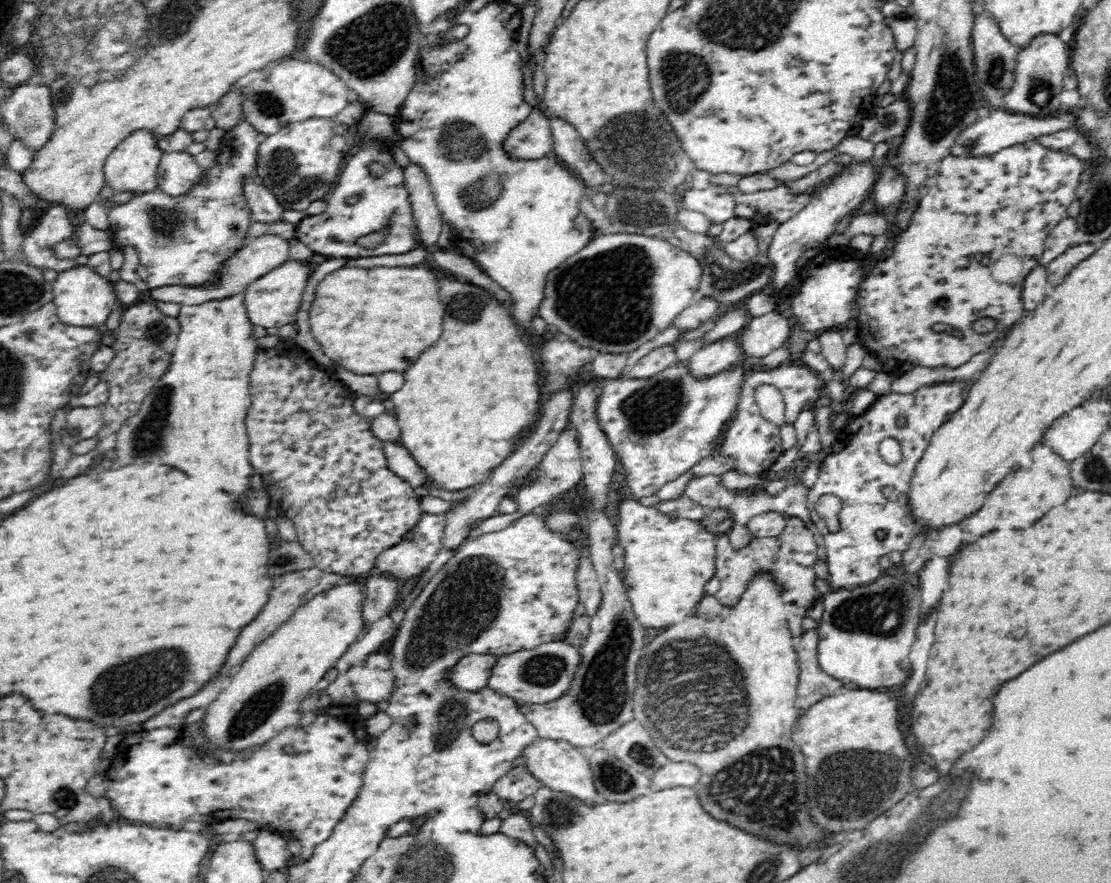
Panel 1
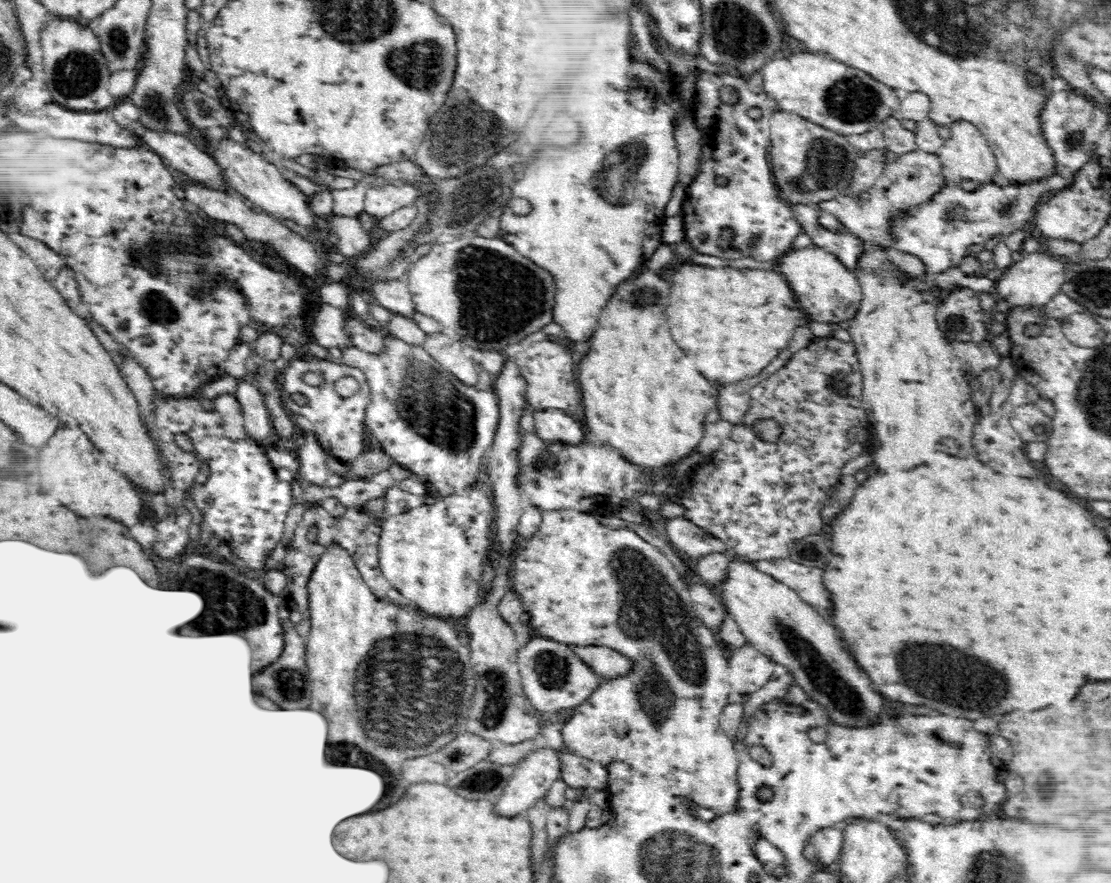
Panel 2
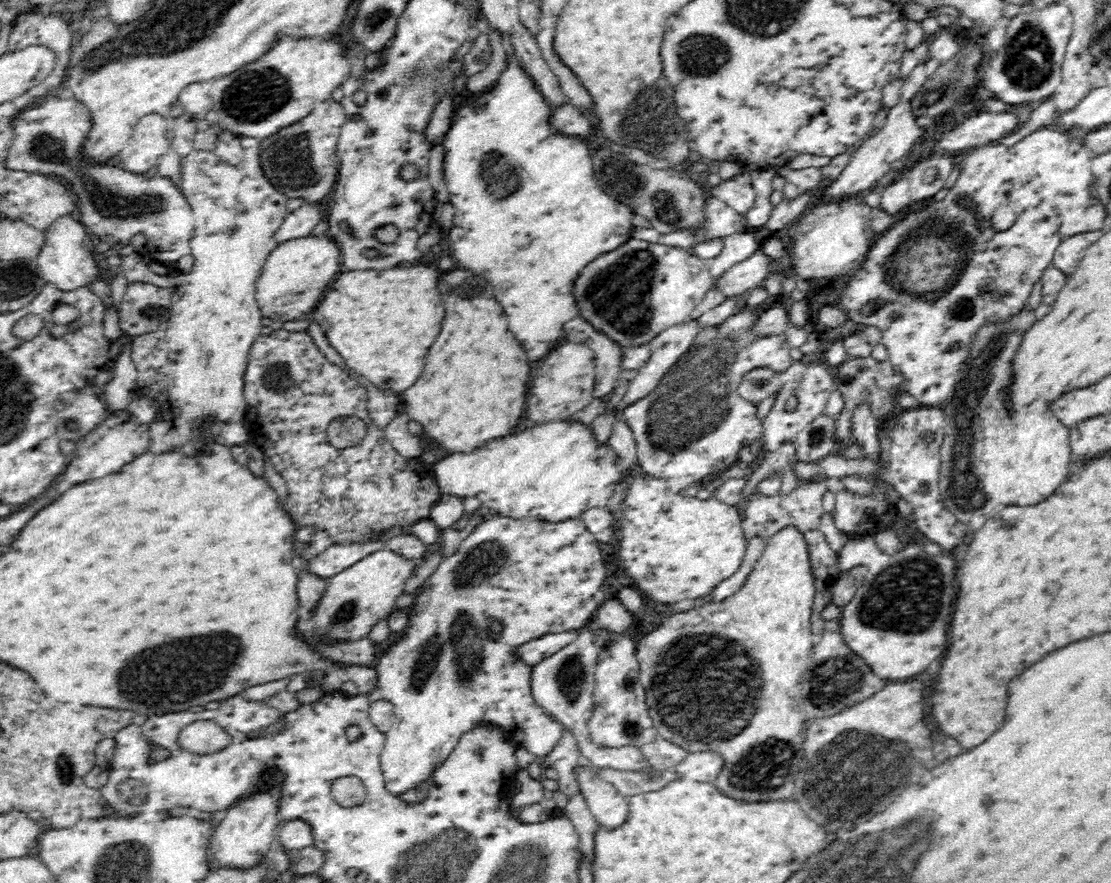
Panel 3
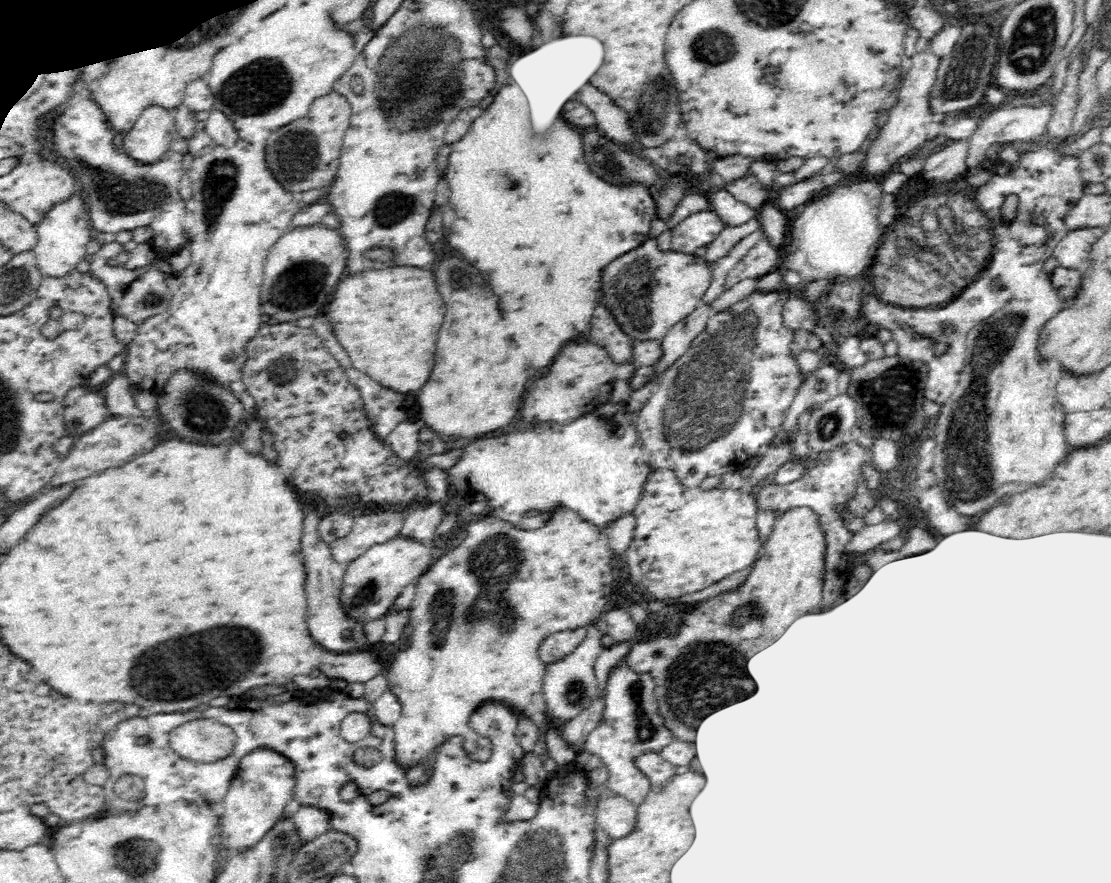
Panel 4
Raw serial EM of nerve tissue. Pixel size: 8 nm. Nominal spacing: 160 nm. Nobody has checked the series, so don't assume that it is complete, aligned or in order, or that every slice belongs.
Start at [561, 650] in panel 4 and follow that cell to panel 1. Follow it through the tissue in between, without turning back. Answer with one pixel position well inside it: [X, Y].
[473, 673]

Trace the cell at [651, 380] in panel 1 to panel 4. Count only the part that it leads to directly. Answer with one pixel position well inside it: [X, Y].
[713, 410]

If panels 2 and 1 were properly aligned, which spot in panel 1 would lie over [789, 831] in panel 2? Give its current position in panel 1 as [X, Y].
[321, 831]

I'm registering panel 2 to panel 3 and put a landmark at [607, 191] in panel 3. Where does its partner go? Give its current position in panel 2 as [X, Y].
[503, 191]

